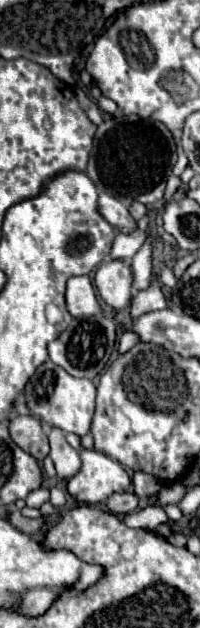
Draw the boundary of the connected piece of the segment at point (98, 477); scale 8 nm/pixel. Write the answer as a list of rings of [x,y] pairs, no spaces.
[[[82,450],[82,468],[68,480],[68,492],[86,504],[104,502],[114,492],[128,492],[132,480],[118,460],[96,450]]]

